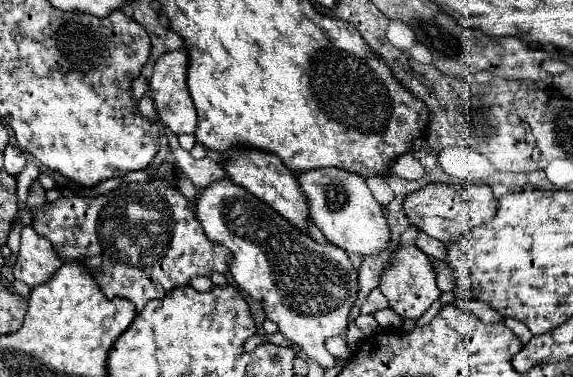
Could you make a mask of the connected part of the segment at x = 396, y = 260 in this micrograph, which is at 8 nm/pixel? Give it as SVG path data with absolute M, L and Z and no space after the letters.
M401 245L401 249L393 255L391 269L383 273L379 289L387 297L389 307L403 319L419 319L431 307L431 303L441 297L441 291L435 283L435 269L429 257L421 249L409 245Z

